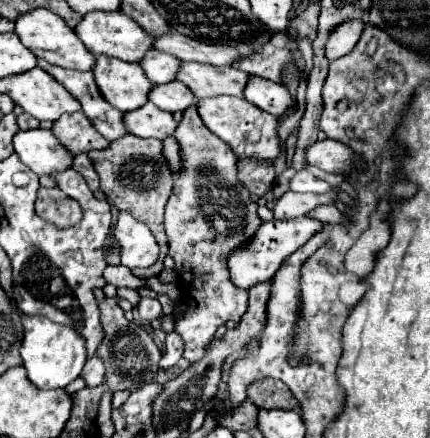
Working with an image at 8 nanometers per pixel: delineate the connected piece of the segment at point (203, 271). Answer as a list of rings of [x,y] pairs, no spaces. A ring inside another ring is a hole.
[[[194,107],[186,109],[182,123],[176,129],[176,141],[182,153],[182,173],[176,175],[172,197],[166,205],[164,229],[168,235],[168,255],[174,259],[174,271],[190,277],[188,287],[182,287],[180,303],[184,309],[176,315],[176,333],[184,341],[184,359],[188,363],[200,361],[214,341],[214,333],[228,321],[238,323],[246,313],[248,291],[238,289],[230,281],[226,257],[238,245],[244,245],[254,237],[254,229],[262,225],[256,209],[258,205],[250,199],[248,189],[238,181],[236,155],[232,149],[212,135]],[[202,281],[202,287],[192,287]]]

